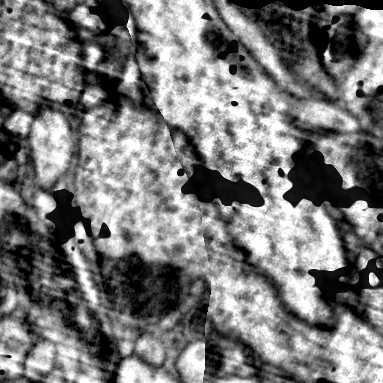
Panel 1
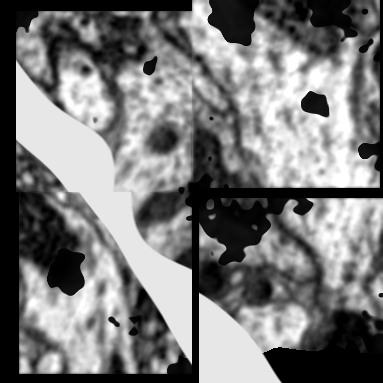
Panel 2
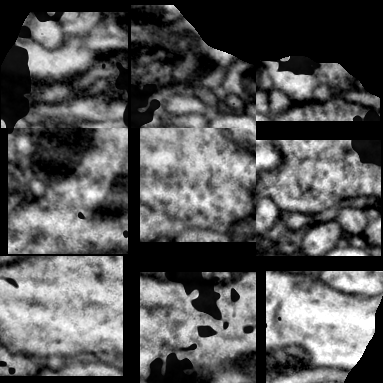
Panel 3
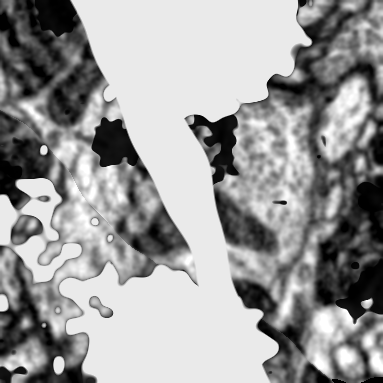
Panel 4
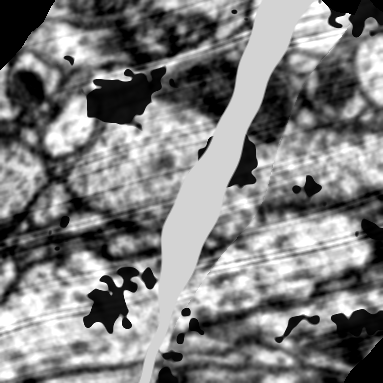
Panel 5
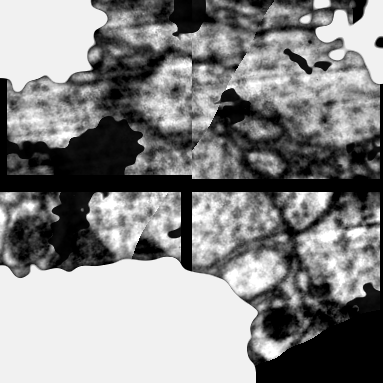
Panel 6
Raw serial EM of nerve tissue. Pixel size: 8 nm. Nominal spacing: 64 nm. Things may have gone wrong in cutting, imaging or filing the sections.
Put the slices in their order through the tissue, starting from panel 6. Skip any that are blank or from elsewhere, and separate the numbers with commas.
6, 5, 1, 3, 4, 2

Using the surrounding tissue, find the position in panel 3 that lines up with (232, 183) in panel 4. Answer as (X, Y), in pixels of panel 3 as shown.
(161, 192)

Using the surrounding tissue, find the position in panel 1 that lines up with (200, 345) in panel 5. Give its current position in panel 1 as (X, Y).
(290, 83)

